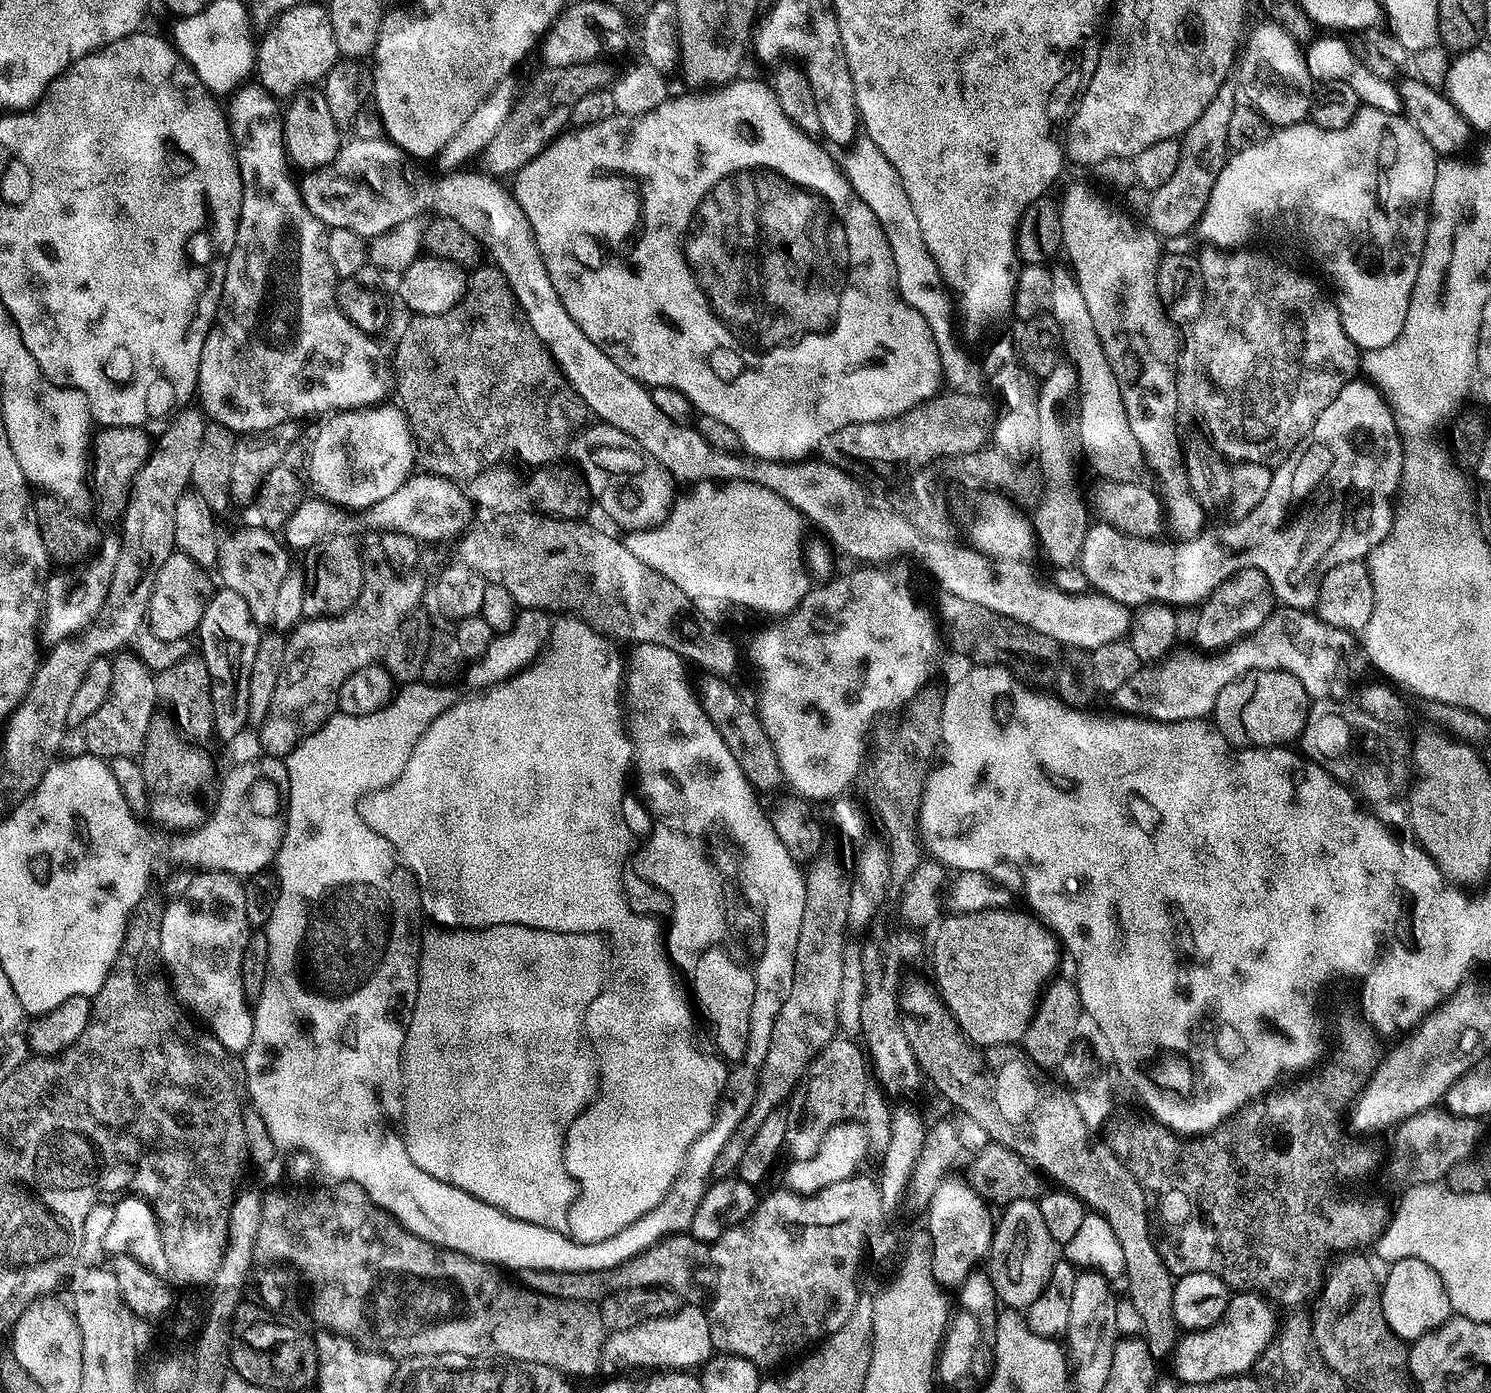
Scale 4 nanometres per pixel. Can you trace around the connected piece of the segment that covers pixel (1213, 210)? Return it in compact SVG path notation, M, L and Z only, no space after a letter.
M1361 107L1360 112L1353 118L1350 126L1342 130L1326 130L1319 128L1317 124L1305 122L1292 124L1289 128L1281 128L1273 131L1267 138L1259 142L1253 142L1246 148L1239 149L1235 154L1229 155L1224 164L1222 174L1218 174L1218 182L1214 182L1214 190L1210 190L1210 202L1206 202L1206 210L1200 216L1198 232L1204 235L1205 245L1216 250L1240 250L1244 244L1259 228L1280 220L1280 228L1284 232L1296 232L1300 240L1308 247L1308 252L1320 263L1320 268L1332 279L1336 287L1334 299L1336 307L1340 309L1342 326L1346 334L1355 342L1357 348L1367 350L1369 348L1385 348L1398 338L1402 326L1406 322L1406 310L1410 306L1410 294L1414 290L1414 282L1418 278L1418 270L1422 266L1424 247L1428 237L1428 217L1432 207L1432 191L1434 190L1434 178L1436 177L1436 161L1438 155L1430 142L1423 137L1422 131L1404 114L1390 114L1386 110Z

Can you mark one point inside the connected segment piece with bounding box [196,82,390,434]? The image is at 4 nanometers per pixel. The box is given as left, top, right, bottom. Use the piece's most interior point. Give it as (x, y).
(280, 349)

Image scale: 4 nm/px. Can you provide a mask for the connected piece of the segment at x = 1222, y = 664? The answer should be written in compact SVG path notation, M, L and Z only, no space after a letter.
M1280 606L1271 612L1257 632L1239 640L1237 644L1217 651L1215 654L1201 654L1196 650L1191 650L1192 652L1173 651L1163 661L1157 673L1152 671L1155 670L1152 668L1141 669L1134 674L1134 678L1130 678L1130 682L1118 686L1118 690L1110 693L1110 700L1120 707L1117 709L1121 713L1135 718L1157 720L1163 724L1183 720L1202 720L1215 713L1218 694L1222 694L1226 685L1233 684L1241 676L1247 676L1250 672L1265 672L1266 670L1294 674L1294 678L1302 682L1306 694L1313 701L1326 699L1333 695L1332 688L1344 688L1348 684L1348 640L1350 640L1350 634L1345 628L1330 626L1320 619L1319 615L1303 608Z

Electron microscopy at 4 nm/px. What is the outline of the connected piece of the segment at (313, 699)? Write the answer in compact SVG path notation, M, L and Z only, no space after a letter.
M365 551L362 559L362 590L349 612L338 616L304 618L286 640L286 660L270 714L259 727L260 744L269 756L287 758L300 741L314 734L338 712L338 690L350 674L377 663L395 639L399 628L420 608L424 580L416 574L401 574L383 552Z

